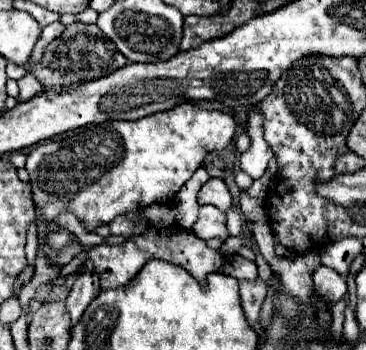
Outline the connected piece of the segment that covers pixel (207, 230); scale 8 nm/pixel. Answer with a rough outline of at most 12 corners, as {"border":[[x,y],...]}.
{"border":[[202,205],[192,233],[204,241],[226,237],[220,209]]}

